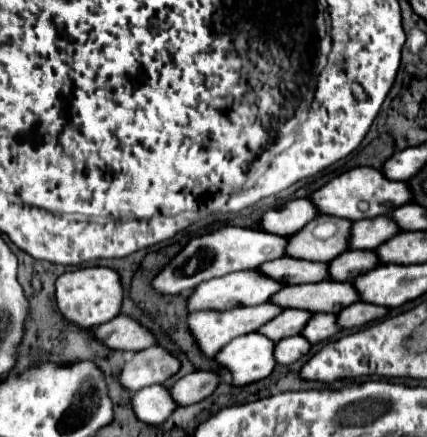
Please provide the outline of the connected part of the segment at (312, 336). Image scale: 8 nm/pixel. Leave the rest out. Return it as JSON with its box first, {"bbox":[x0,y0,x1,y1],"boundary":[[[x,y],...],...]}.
{"bbox":[300,315,340,343],"boundary":[[[312,315],[310,321],[306,323],[306,327],[302,327],[300,335],[306,337],[310,343],[318,343],[324,339],[330,339],[332,335],[336,335],[340,331],[340,327],[336,325],[336,315]]]}

